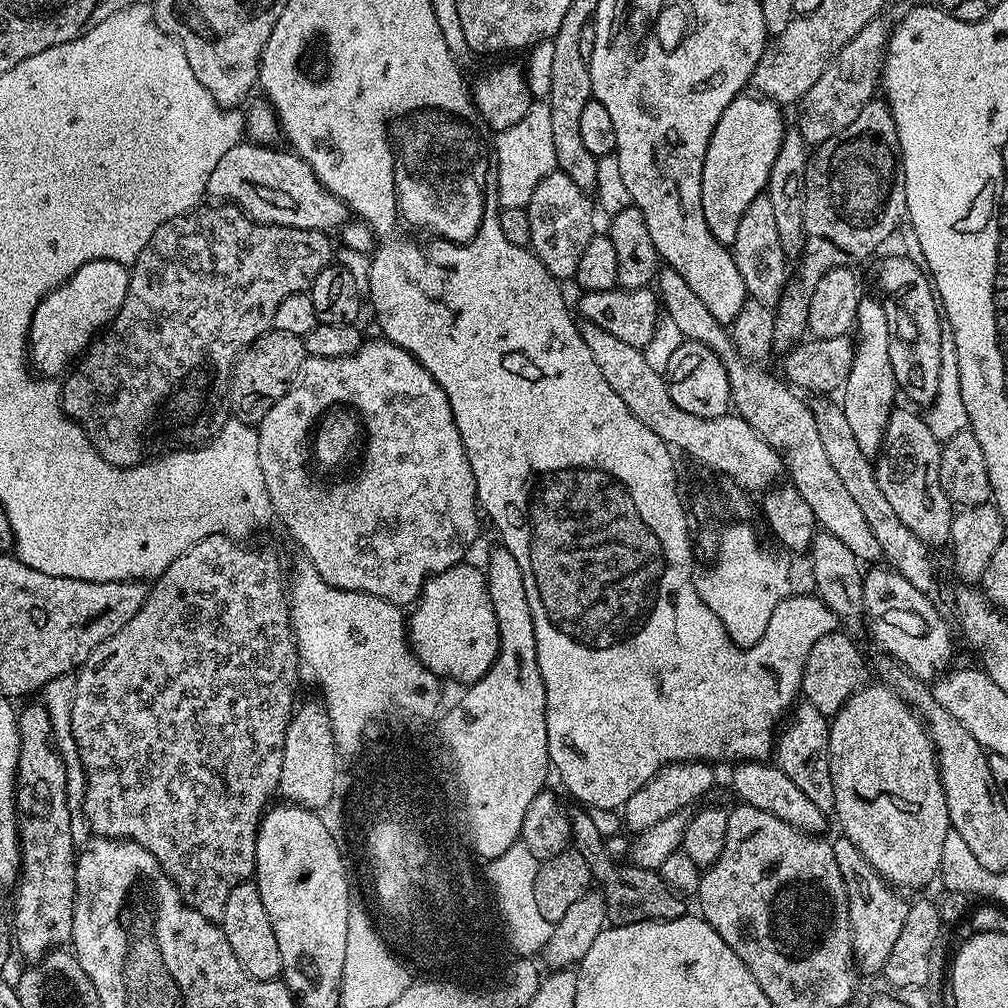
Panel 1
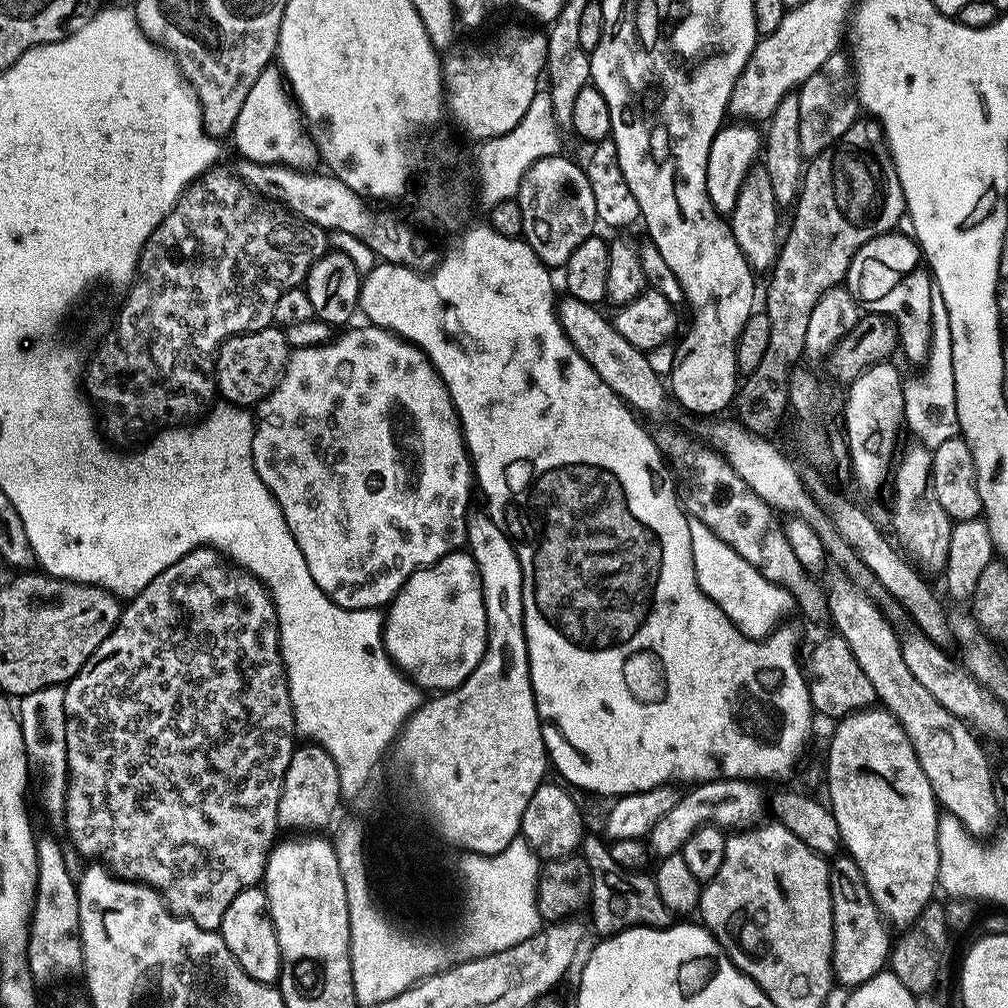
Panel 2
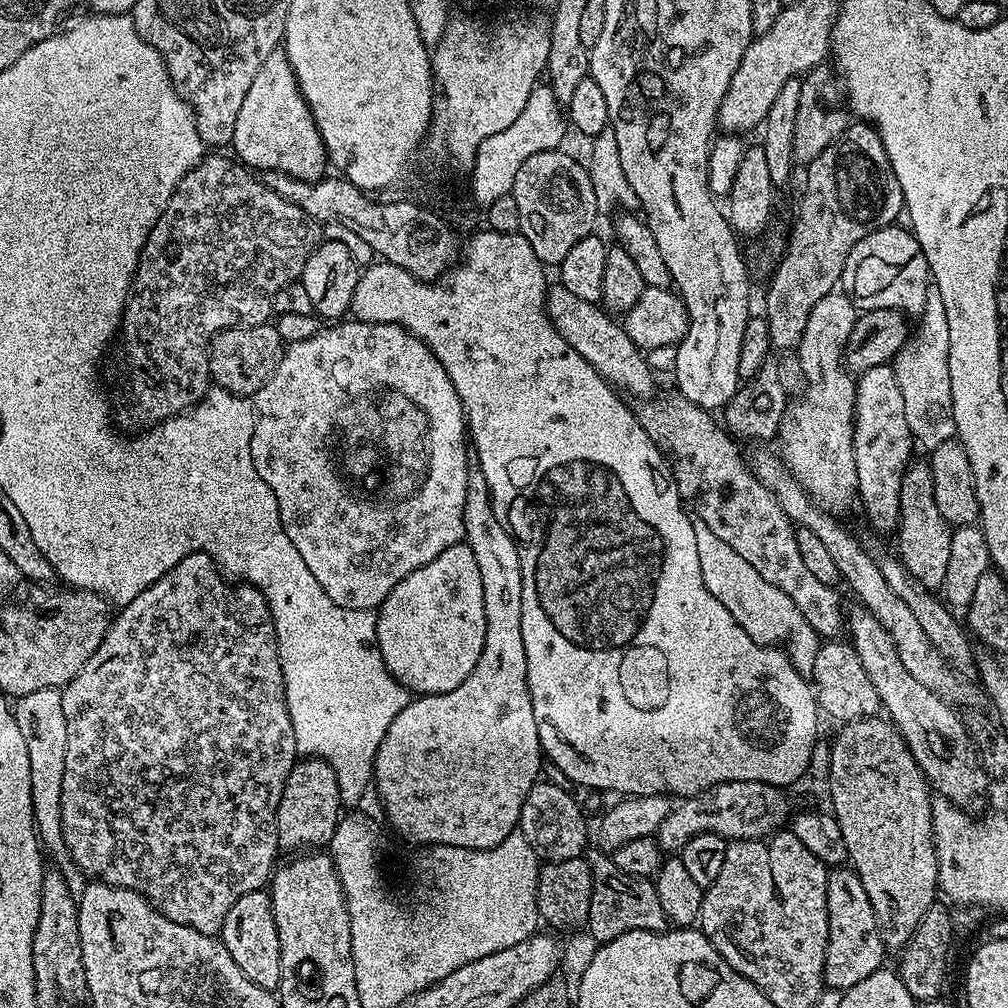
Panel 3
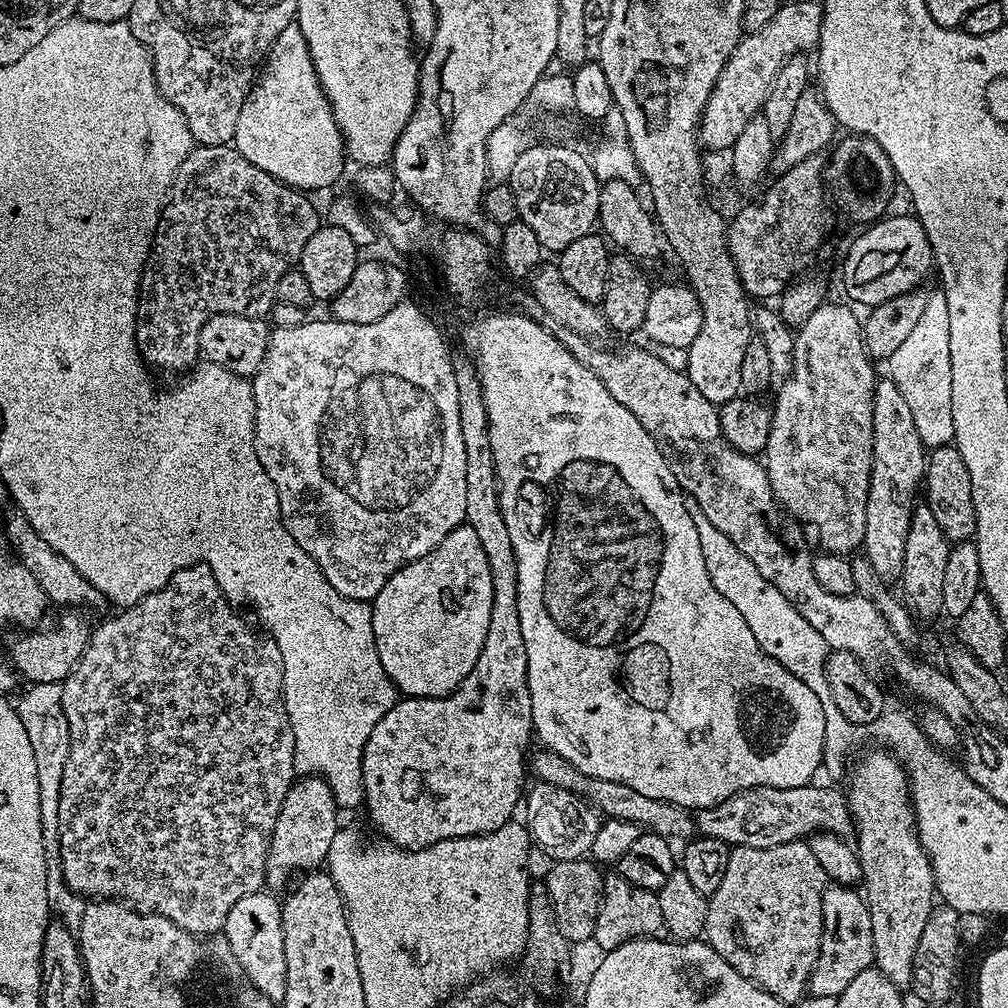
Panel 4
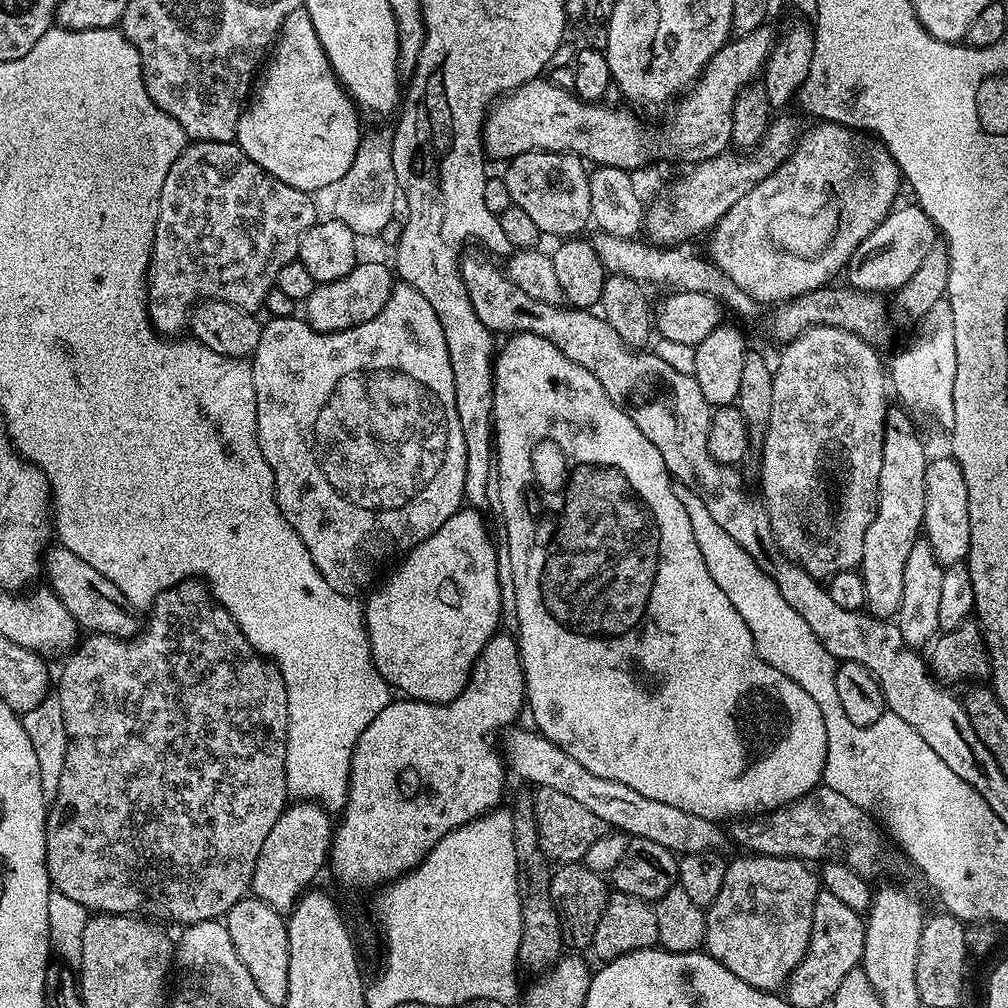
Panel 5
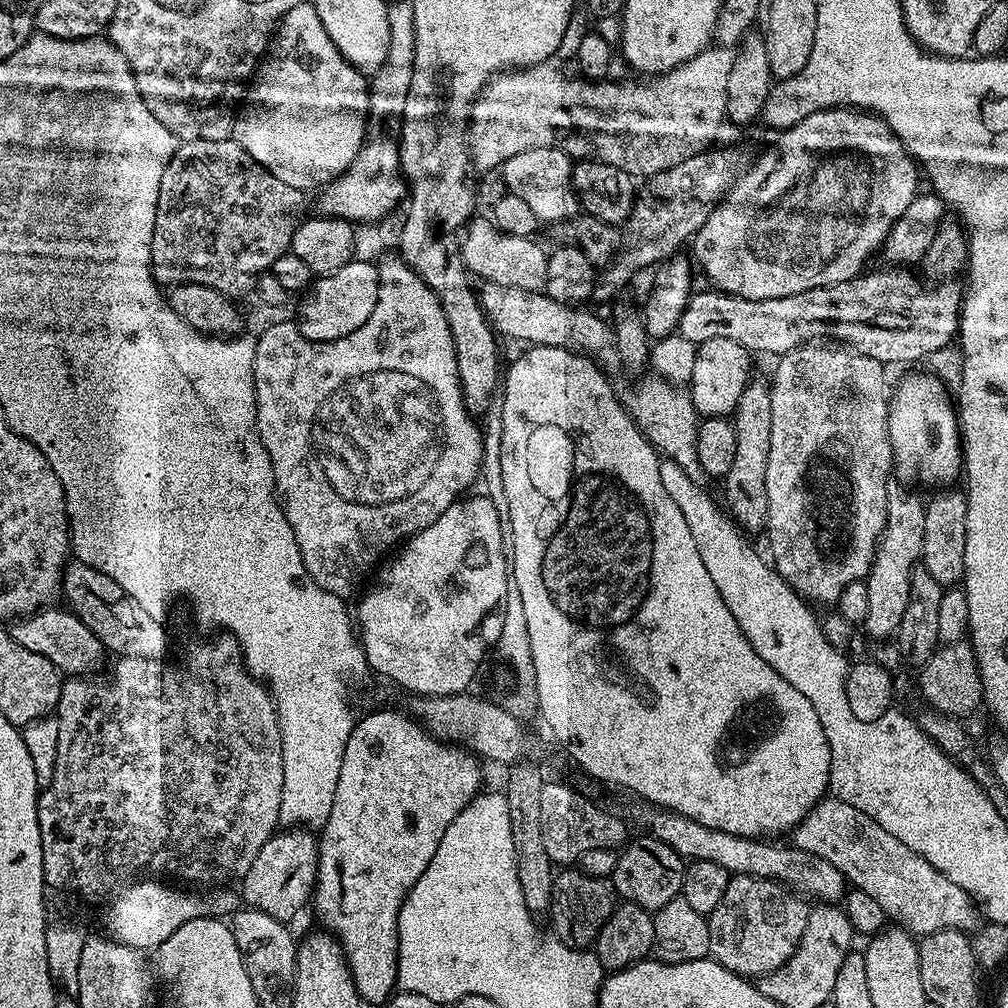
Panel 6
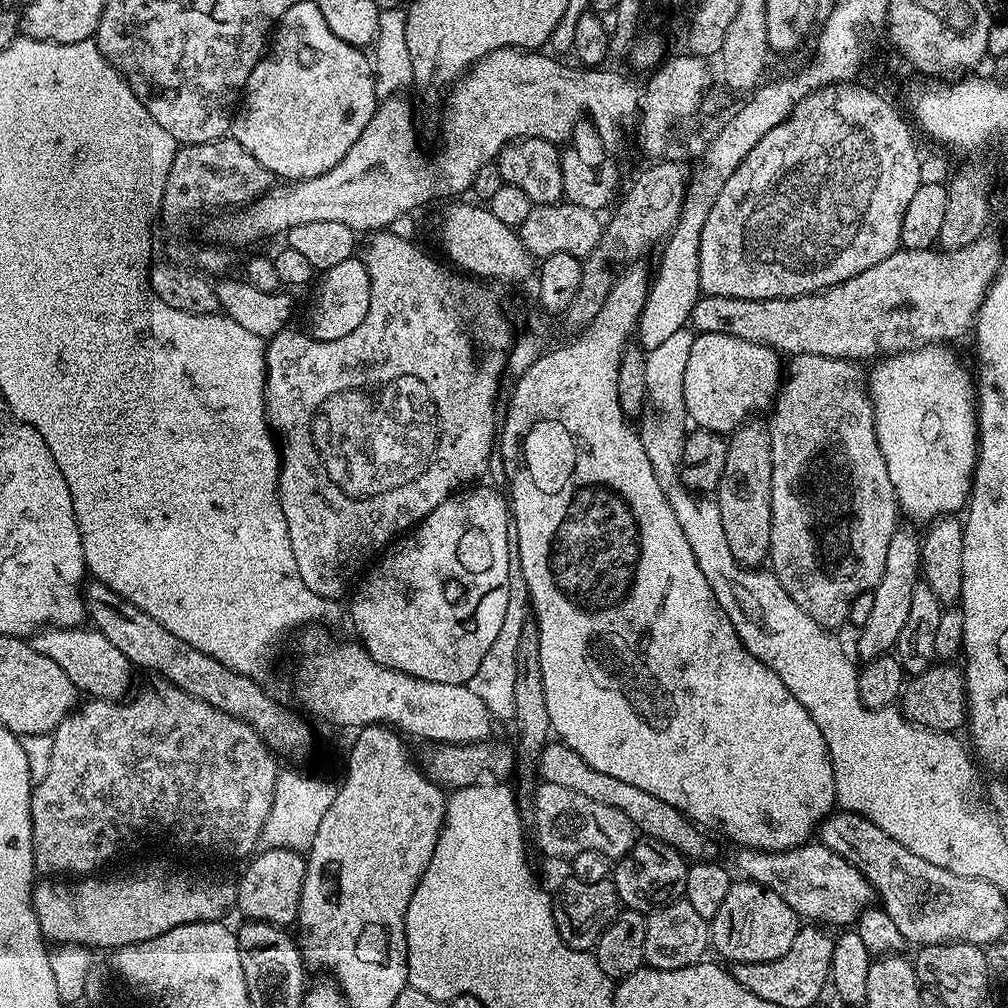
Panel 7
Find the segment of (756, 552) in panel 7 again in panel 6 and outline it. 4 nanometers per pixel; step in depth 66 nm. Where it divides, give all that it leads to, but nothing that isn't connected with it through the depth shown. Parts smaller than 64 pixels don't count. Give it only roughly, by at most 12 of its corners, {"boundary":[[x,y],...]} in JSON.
{"boundary":[[749,379],[736,403],[738,443],[722,478],[731,519],[766,524],[772,385]]}

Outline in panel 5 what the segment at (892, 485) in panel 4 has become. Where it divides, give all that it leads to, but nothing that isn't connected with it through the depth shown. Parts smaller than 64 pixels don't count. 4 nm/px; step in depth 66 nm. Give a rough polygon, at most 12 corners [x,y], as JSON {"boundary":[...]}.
{"boundary":[[886,414],[880,493],[858,569],[867,611],[900,611],[924,527],[930,456]]}

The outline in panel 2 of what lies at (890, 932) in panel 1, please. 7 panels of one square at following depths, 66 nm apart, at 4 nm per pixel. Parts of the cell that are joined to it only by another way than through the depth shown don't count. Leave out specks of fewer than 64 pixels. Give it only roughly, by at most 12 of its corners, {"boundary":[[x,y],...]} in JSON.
{"boundary":[[850,855],[831,857],[832,969],[851,990],[894,940]]}

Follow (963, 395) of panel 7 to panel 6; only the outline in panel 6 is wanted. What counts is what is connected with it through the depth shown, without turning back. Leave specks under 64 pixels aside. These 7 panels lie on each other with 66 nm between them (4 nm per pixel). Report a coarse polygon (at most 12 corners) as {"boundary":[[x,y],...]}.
{"boundary":[[908,376],[888,401],[894,472],[952,486],[958,408],[944,381]]}

